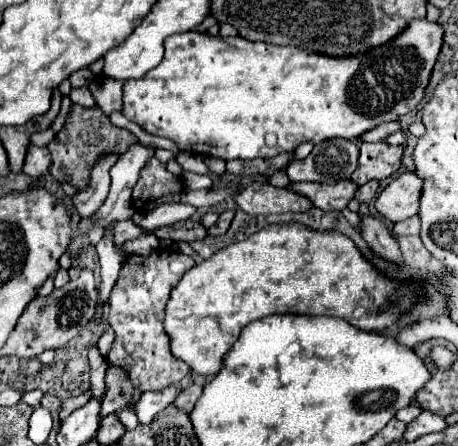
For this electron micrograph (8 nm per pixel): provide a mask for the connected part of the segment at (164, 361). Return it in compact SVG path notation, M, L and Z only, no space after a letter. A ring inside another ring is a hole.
M155 250L151 256L127 256L121 272L113 286L109 298L109 324L115 332L115 344L109 352L109 372L105 374L107 394L101 404L101 416L137 402L137 398L147 390L163 390L171 384L181 382L189 368L179 358L171 356L167 334L163 332L163 312L171 290L177 286L181 276L195 266L191 256L179 254L175 250ZM121 368L125 372L119 372Z

